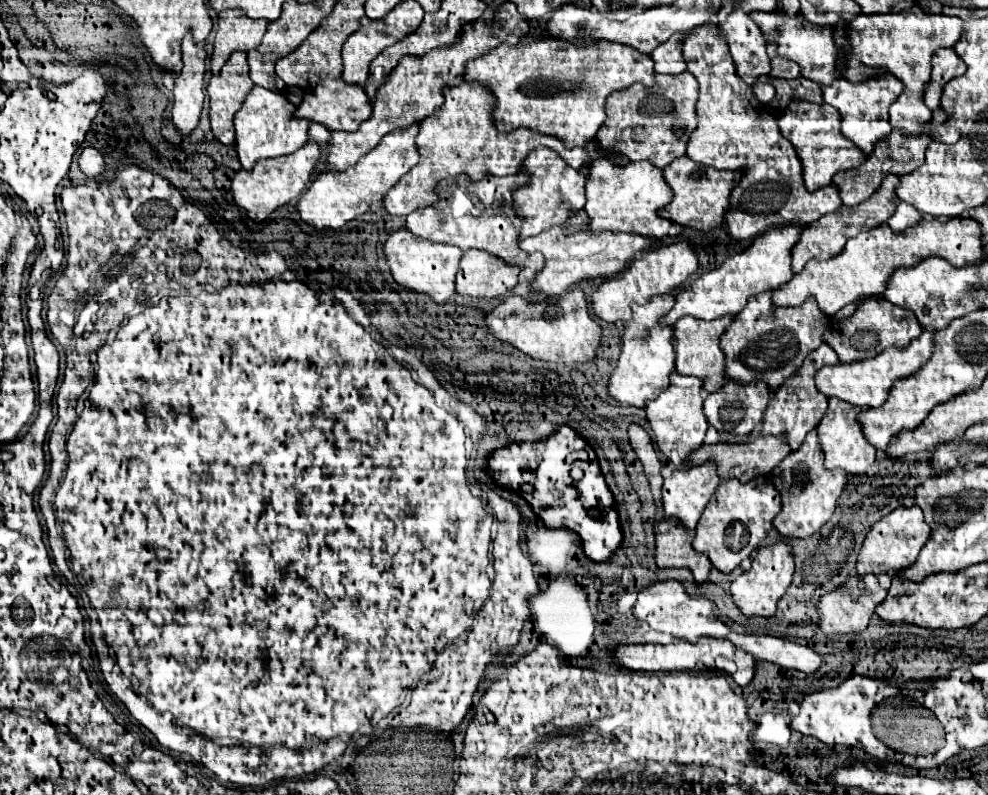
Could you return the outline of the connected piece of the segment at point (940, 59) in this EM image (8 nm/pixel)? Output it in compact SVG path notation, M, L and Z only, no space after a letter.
M938 49L932 57L932 75L930 75L930 83L924 95L924 103L936 111L940 107L940 97L942 97L942 89L948 81L952 81L954 77L960 77L962 73L966 73L966 65L964 61L956 55L954 49Z

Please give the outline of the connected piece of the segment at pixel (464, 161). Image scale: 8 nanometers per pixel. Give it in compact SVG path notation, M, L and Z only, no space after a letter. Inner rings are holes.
M462 83L456 87L446 89L444 93L444 103L436 109L436 113L428 115L426 119L420 121L418 125L418 153L420 161L406 173L394 189L390 189L384 197L384 209L390 215L406 217L414 209L424 209L424 203L430 205L434 203L434 189L436 185L446 179L446 177L456 177L456 175L468 175L470 181L478 181L484 175L494 175L494 177L506 177L518 173L518 165L526 159L526 153L534 149L534 145L546 145L574 169L582 169L590 165L592 157L584 147L578 149L566 149L562 141L556 141L556 137L546 137L546 135L536 135L534 131L526 127L520 127L508 133L498 133L494 125L490 125L490 109L494 109L494 99L482 85L470 85Z

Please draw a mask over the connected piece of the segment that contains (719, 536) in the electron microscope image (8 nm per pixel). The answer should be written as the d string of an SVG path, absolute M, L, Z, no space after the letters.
M756 477L754 481L740 483L734 479L726 479L718 485L714 497L708 501L698 525L692 547L698 553L708 555L710 563L720 573L732 573L744 557L748 557L754 549L760 547L762 539L772 529L772 519L778 515L782 501L770 479Z

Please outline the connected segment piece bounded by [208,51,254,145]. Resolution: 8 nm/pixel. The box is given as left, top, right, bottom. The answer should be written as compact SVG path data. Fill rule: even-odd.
M232 53L218 75L212 75L208 83L210 95L210 123L212 133L222 145L234 145L234 113L242 107L246 95L254 83L248 77L246 53Z

